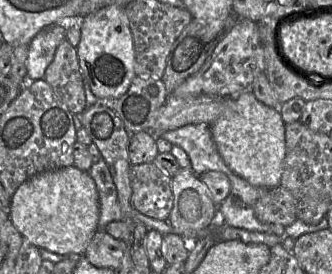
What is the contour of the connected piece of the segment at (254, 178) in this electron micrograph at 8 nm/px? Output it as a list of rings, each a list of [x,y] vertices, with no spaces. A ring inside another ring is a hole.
[[[248,89],[236,96],[224,97],[224,109],[210,125],[212,138],[226,165],[253,186],[274,188],[280,185],[285,158],[285,123],[279,109],[266,106]]]

